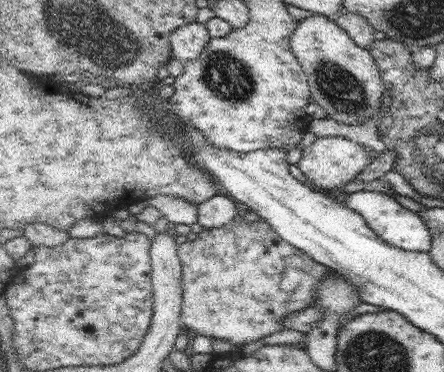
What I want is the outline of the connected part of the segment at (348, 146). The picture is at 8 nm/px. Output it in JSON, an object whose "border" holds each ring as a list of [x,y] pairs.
{"border":[[[321,136],[311,147],[306,147],[299,167],[309,181],[326,192],[334,193],[339,187],[357,179],[373,162],[369,147],[343,136]]]}

